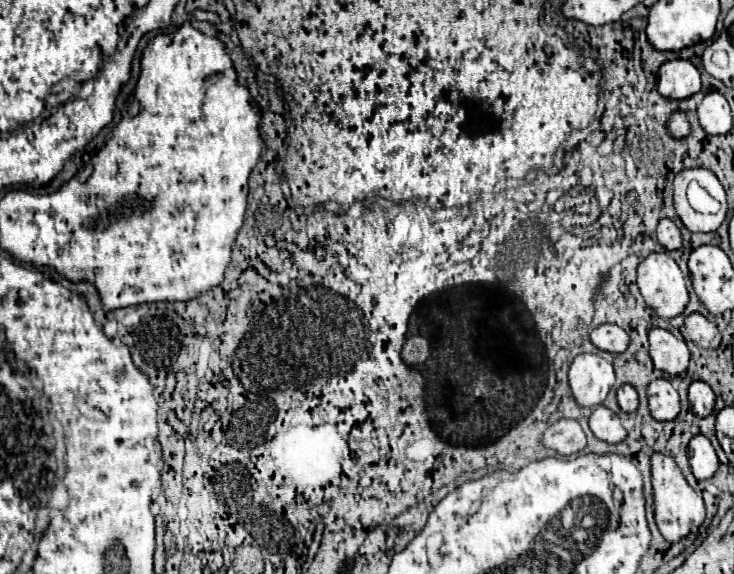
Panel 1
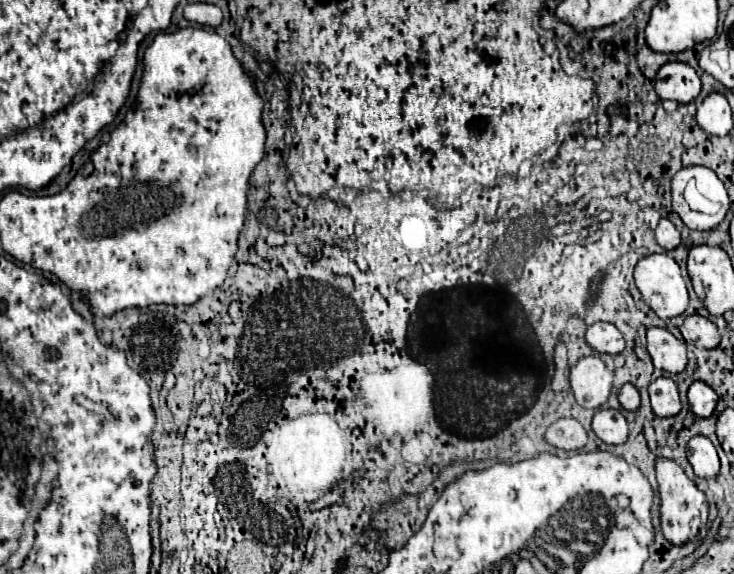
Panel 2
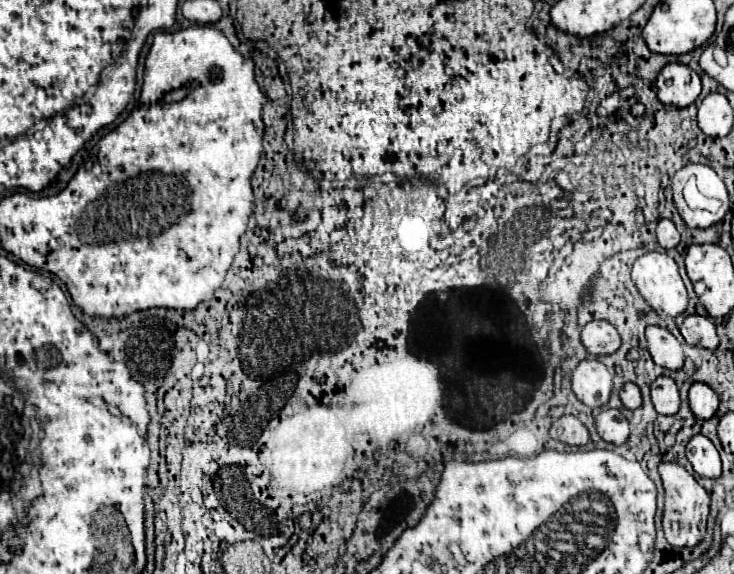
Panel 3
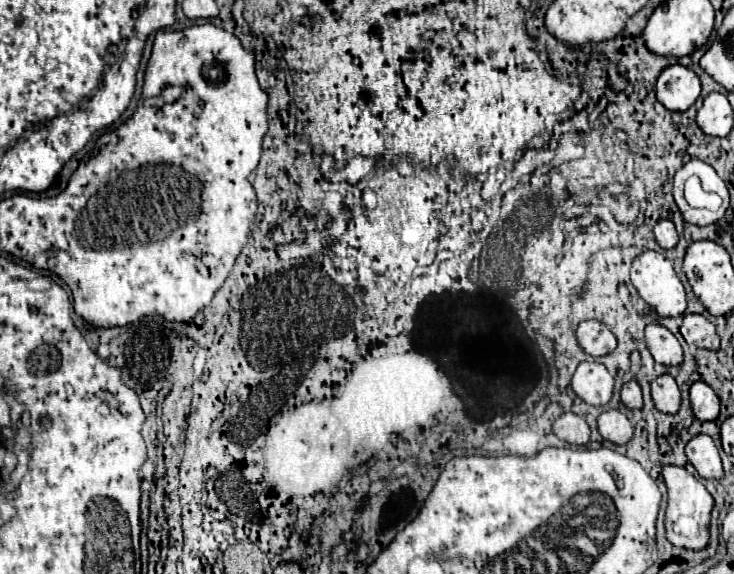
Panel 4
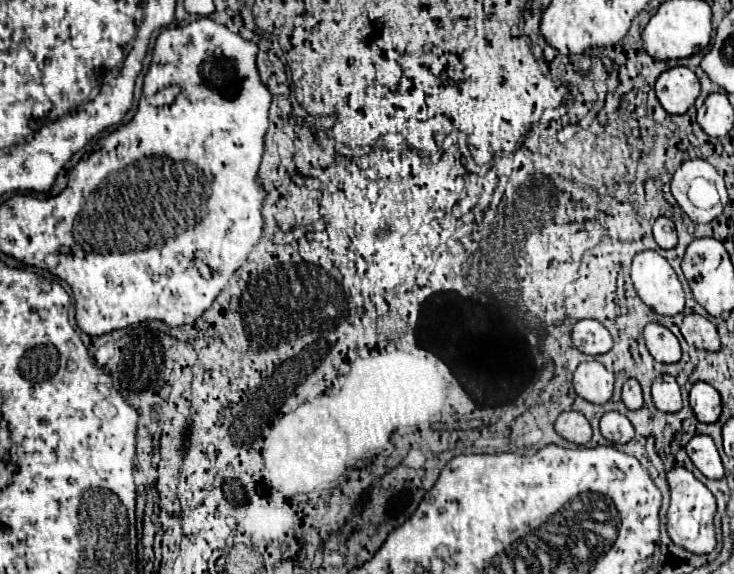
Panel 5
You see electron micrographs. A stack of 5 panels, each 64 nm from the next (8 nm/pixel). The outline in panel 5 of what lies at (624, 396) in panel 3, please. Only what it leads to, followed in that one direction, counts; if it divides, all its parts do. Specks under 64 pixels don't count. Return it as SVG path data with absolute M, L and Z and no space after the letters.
M630 378L624 388L622 388L622 402L626 404L628 410L640 410L642 408L642 390L640 390L640 384Z

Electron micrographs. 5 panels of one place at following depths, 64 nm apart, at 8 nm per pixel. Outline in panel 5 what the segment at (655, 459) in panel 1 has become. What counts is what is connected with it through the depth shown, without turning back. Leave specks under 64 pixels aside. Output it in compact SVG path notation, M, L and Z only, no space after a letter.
M672 468L666 472L666 480L670 486L670 506L668 506L668 536L676 546L682 546L694 554L712 552L716 546L714 536L714 512L716 512L716 498L714 494L686 468Z

